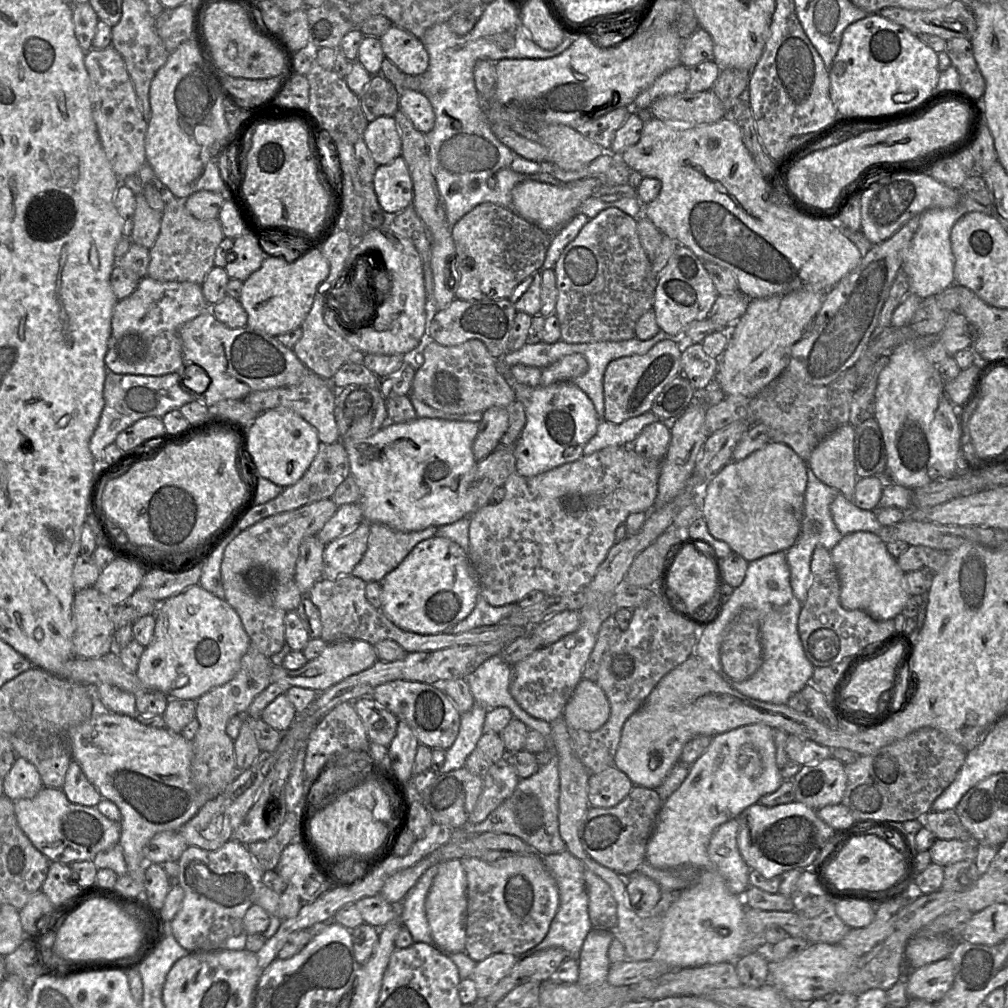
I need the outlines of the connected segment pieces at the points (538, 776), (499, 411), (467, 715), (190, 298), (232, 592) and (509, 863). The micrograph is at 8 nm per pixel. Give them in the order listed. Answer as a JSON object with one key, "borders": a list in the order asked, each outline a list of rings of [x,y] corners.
{"borders":[[[[552,754],[550,761],[540,765],[533,775],[521,778],[510,797],[505,799],[488,817],[477,824],[467,823],[470,833],[506,833],[519,837],[533,846],[540,855],[550,855],[566,850],[559,833],[558,800],[560,794],[558,758]]],[[[493,406],[483,412],[472,451],[476,461],[481,461],[494,451],[508,428],[508,409]]],[[[475,703],[469,711],[461,713],[458,735],[453,744],[446,750],[445,760],[442,767],[438,771],[435,771],[437,776],[465,766],[466,759],[470,753],[477,748],[477,743],[485,732],[484,721],[487,711],[488,709]]],[[[145,276],[135,291],[116,302],[111,315],[111,333],[105,354],[107,371],[118,374],[163,375],[183,364],[181,327],[210,311],[202,286],[190,282],[160,282]]],[[[326,498],[269,516],[240,532],[225,548],[220,569],[225,600],[239,615],[251,645],[268,658],[280,652],[286,643],[284,617],[287,612],[273,604],[273,594],[265,583],[259,589],[253,588],[251,576],[261,569],[280,583],[294,580],[301,541],[317,535],[337,509],[332,499]]],[[[539,855],[511,856],[493,862],[466,857],[460,861],[467,877],[465,953],[472,960],[478,963],[496,953],[520,956],[543,941],[559,907],[559,891]]]]}

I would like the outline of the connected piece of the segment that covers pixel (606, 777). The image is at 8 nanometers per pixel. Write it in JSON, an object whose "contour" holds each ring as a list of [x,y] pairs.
{"contour":[[[611,766],[590,774],[588,778],[588,800],[592,807],[613,807],[621,802],[633,788],[629,777]]]}

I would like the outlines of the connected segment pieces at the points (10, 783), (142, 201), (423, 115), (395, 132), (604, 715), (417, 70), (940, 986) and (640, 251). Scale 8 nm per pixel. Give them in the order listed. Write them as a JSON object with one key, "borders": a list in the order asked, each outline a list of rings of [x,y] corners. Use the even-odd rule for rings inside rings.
{"borders":[[[[17,756],[8,774],[3,778],[4,796],[12,801],[32,798],[43,788],[36,767]]],[[[143,194],[136,197],[132,243],[147,249],[154,245],[161,227],[162,214],[153,210]]],[[[400,89],[399,110],[413,123],[414,127],[426,134],[432,130],[435,114],[428,98],[420,91]]],[[[380,116],[369,122],[363,140],[378,165],[389,164],[401,155],[401,137],[393,116]]],[[[581,679],[566,704],[563,718],[569,729],[596,731],[610,715],[610,704],[594,681]]],[[[396,26],[380,36],[383,53],[403,73],[421,76],[428,68],[429,56],[423,43],[410,32]]],[[[949,957],[914,969],[906,976],[907,993],[912,999],[935,1003],[954,983],[954,968]]],[[[608,208],[590,219],[563,250],[554,266],[561,340],[567,343],[635,338],[639,318],[652,310],[658,276],[637,232],[638,218]]]]}

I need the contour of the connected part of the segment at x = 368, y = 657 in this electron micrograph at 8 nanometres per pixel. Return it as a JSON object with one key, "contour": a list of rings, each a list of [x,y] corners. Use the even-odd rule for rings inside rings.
{"contour":[[[357,639],[340,640],[327,643],[317,658],[308,661],[303,667],[297,670],[289,670],[272,664],[271,683],[285,683],[290,686],[323,692],[348,676],[371,667],[377,660],[377,654],[372,644]]]}

